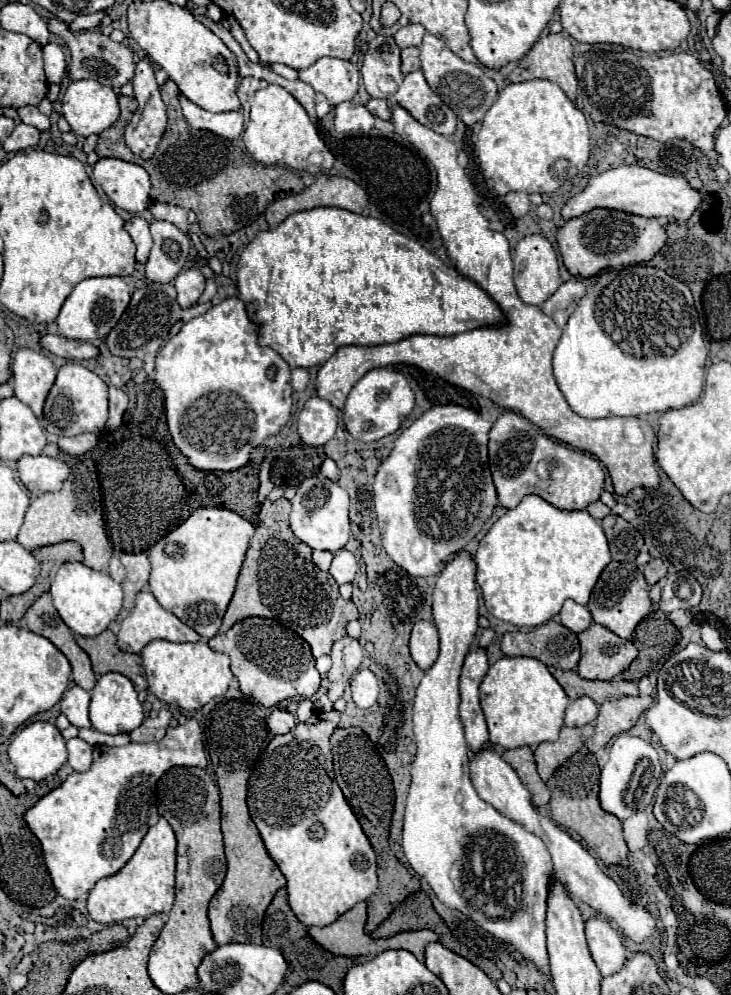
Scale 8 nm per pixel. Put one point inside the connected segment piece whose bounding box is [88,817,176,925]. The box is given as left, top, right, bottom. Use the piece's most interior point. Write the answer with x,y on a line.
145,885

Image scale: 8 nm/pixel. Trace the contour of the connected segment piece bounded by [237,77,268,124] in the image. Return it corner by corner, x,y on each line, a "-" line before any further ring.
244,77
237,89
237,95
239,97
241,108
243,111
245,124
249,121
250,112
250,97
253,97
254,91
265,88
268,83
264,80
258,80
254,77

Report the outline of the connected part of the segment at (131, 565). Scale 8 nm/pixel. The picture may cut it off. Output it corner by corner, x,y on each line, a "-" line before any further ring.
122,553
120,561
126,567
126,579
122,583
124,607
132,609
136,593
142,591
146,587
146,583
148,583
150,561
148,561
146,553

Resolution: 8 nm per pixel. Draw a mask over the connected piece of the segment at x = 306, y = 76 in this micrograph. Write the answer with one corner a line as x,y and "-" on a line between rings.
322,57
312,67
302,69
300,79
312,85
318,93
328,99
332,107
336,107
342,101
352,101
358,91
360,71
358,65
350,61

